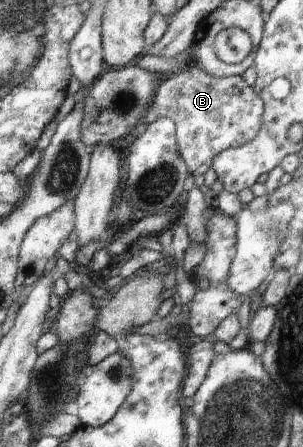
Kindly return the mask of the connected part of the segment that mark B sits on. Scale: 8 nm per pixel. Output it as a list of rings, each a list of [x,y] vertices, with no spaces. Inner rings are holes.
[[[192,63],[179,73],[161,79],[144,122],[166,118],[173,123],[180,159],[186,171],[199,181],[221,151],[240,147],[255,138],[263,113],[262,100],[241,76],[210,77]]]

